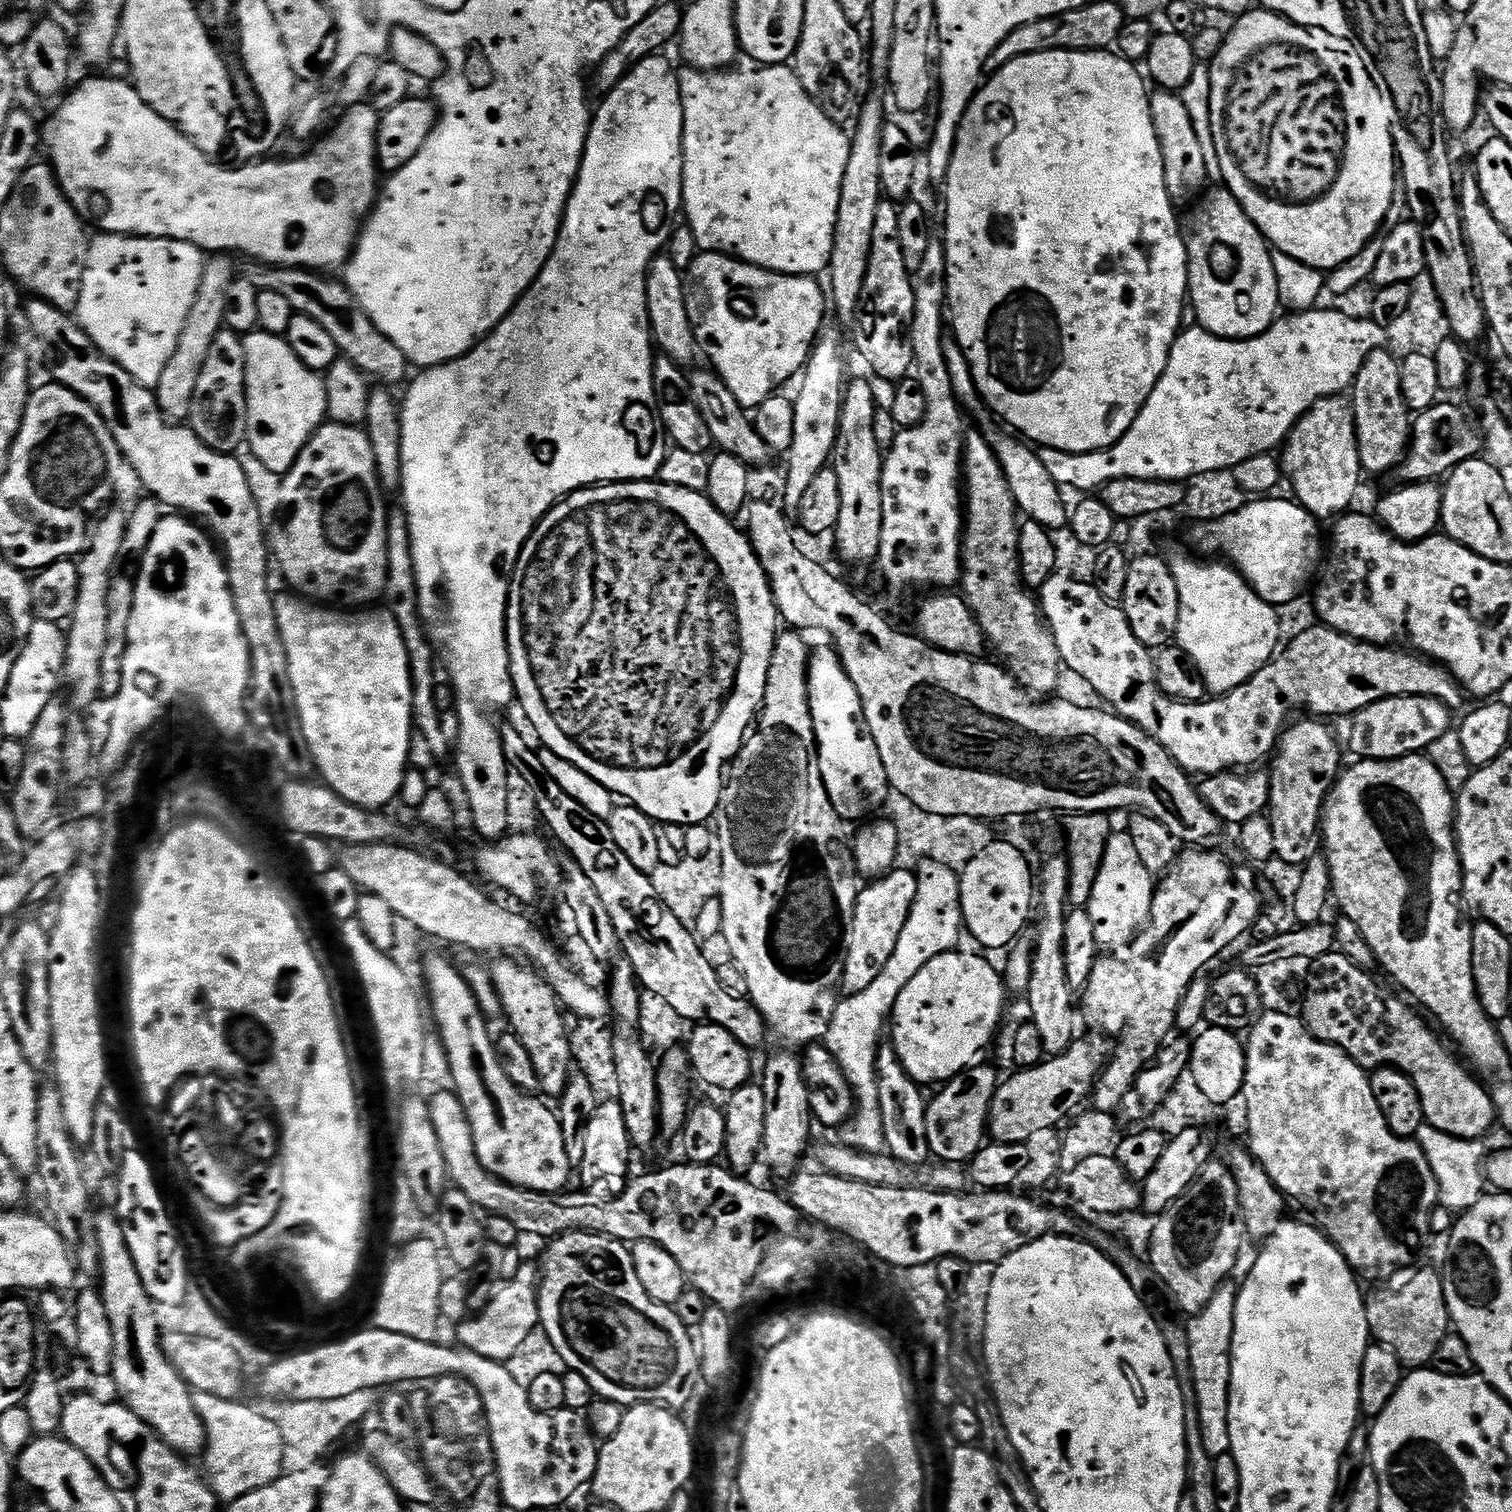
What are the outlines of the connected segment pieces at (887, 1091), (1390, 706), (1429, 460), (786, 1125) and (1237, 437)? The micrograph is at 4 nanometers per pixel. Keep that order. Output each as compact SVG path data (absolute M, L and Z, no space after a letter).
M890 1044L881 1045L877 1049L875 1080L878 1086L879 1108L882 1110L885 1149L900 1164L905 1164L909 1168L915 1168L915 1166L924 1163L931 1157L929 1140L925 1134L925 1110L927 1105L925 1097L922 1098L921 1092L923 1091L916 1081L910 1079L906 1074L905 1068L901 1066L901 1062Z
M1429 696L1386 698L1351 717L1352 733L1348 736L1348 744L1356 758L1366 760L1400 760L1403 756L1424 754L1442 734L1453 731L1452 716L1441 700Z
M1438 402L1419 413L1413 419L1411 448L1396 472L1400 482L1429 483L1445 477L1461 462L1475 459L1483 451L1484 441L1483 433L1475 426L1462 409L1452 404Z
M776 1052L768 1060L764 1068L764 1081L762 1081L764 1097L766 1098L766 1122L764 1123L764 1146L762 1149L763 1159L768 1159L768 1164L780 1176L785 1178L793 1175L796 1163L804 1156L808 1148L808 1139L812 1136L814 1127L814 1115L810 1102L810 1087L804 1077L804 1066L801 1057L792 1052Z
M1317 307L1311 311L1281 315L1261 336L1251 336L1248 340L1226 340L1222 336L1210 334L1206 329L1199 326L1185 327L1180 335L1176 337L1174 346L1170 350L1168 361L1166 362L1166 370L1162 370L1162 378L1158 378L1150 398L1146 398L1146 402L1138 414L1138 418L1134 418L1130 430L1126 430L1126 434L1117 444L1112 444L1109 448L1103 448L1100 452L1081 452L1079 454L1063 452L1057 448L1040 448L1038 455L1042 466L1046 466L1047 472L1050 473L1050 478L1054 478L1054 482L1059 484L1061 489L1077 488L1078 491L1084 492L1080 494L1092 494L1103 488L1105 484L1114 482L1118 478L1187 482L1192 476L1206 474L1207 472L1231 470L1238 466L1239 463L1254 458L1256 455L1275 453L1292 433L1293 426L1319 400L1324 400L1327 396L1339 396L1347 393L1356 382L1358 370L1362 370L1362 362L1366 362L1366 358L1370 353L1381 351L1386 344L1385 329L1376 324L1373 319L1365 318L1365 320L1359 320L1356 316L1347 316L1344 312L1331 312L1330 309L1322 307Z

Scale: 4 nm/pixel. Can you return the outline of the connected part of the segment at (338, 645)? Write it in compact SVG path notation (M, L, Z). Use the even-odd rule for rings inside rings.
M288 594L288 595L292 595L292 596L280 596L280 595L277 595L277 596L276 596L276 597L275 597L275 601L276 601L276 622L277 622L277 624L278 624L278 630L279 630L279 631L280 631L280 637L281 637L281 638L282 638L282 646L283 646L283 647L284 647L284 649L285 649L285 650L286 650L286 662L287 662L287 663L288 663L288 687L289 687L289 689L290 689L290 699L291 699L291 701L292 701L292 703L293 703L293 705L294 705L294 711L295 711L295 714L296 714L296 718L297 718L297 721L298 721L298 727L299 727L299 729L300 729L300 735L301 735L301 737L302 737L302 744L303 744L303 747L304 747L304 748L305 748L305 749L306 749L306 752L307 752L307 755L308 755L308 756L309 756L309 757L310 757L310 760L311 760L311 756L310 756L310 755L312 755L312 760L313 760L313 762L314 762L314 763L316 763L316 768L317 768L317 770L318 770L318 771L320 771L320 776L321 776L321 777L320 777L320 776L319 776L319 779L320 779L320 780L321 780L321 781L323 781L323 783L324 783L324 784L325 784L325 785L327 785L327 787L329 787L329 788L331 788L331 789L332 789L332 791L334 791L334 792L337 792L337 794L338 794L338 795L339 795L339 796L341 796L341 797L342 797L342 799L344 799L344 800L345 800L345 801L346 801L346 802L350 802L350 803L351 803L351 804L357 804L357 805L358 805L358 807L359 807L359 808L366 808L366 809L369 809L369 810L380 810L380 809L383 809L383 807L382 807L382 806L383 806L383 804L388 804L388 803L390 803L390 802L391 802L391 800L392 800L392 799L393 799L393 800L394 800L394 801L395 801L395 800L396 800L396 799L397 799L397 797L399 797L399 794L400 794L400 787L401 787L401 786L402 786L402 782L403 782L403 781L404 781L404 773L405 773L405 771L406 771L406 769L407 769L407 768L408 768L408 767L409 767L409 764L408 764L408 751L410 751L410 750L411 750L411 748L412 748L412 736L413 736L413 737L414 737L414 721L413 721L413 718L412 718L412 671L410 671L410 670L409 670L409 669L408 669L408 651L407 651L407 650L405 650L405 648L404 648L404 639L403 639L403 638L402 638L402 634L401 634L401 633L400 633L400 631L399 631L399 630L398 630L398 622L397 622L397 621L396 621L396 620L395 620L395 619L394 619L394 618L393 618L393 616L392 616L392 614L391 614L391 612L389 612L389 611L387 611L387 610L381 610L381 612L368 612L368 611L372 611L372 610L352 610L352 611L349 611L349 612L352 612L352 613L350 613L350 614L349 614L349 616L339 616L339 614L338 614L338 613L336 613L336 612L331 612L331 610L330 610L330 609L328 609L328 608L331 608L331 607L328 607L328 606L317 606L317 605L316 605L316 604L315 604L315 603L312 603L312 602L309 602L309 601L308 601L308 600L307 600L307 599L304 599L304 598L301 598L301 597L300 597L300 596L299 596L299 595L296 595L296 594Z

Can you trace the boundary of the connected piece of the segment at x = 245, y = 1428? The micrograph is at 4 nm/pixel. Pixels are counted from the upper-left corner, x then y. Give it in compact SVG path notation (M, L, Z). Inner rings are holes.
M210 1396L197 1399L196 1409L206 1433L206 1447L202 1453L208 1467L206 1479L217 1501L231 1502L254 1490L262 1490L262 1486L270 1486L285 1471L286 1445L279 1426L254 1414L247 1403Z

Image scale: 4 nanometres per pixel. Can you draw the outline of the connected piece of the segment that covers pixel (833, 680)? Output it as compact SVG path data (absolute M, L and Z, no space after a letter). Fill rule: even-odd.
M827 647L817 652L815 649L808 662L808 705L816 735L816 761L820 763L820 777L841 821L863 821L879 813L888 801L888 775L864 720L858 690L854 690L854 682L850 682L835 647Z

